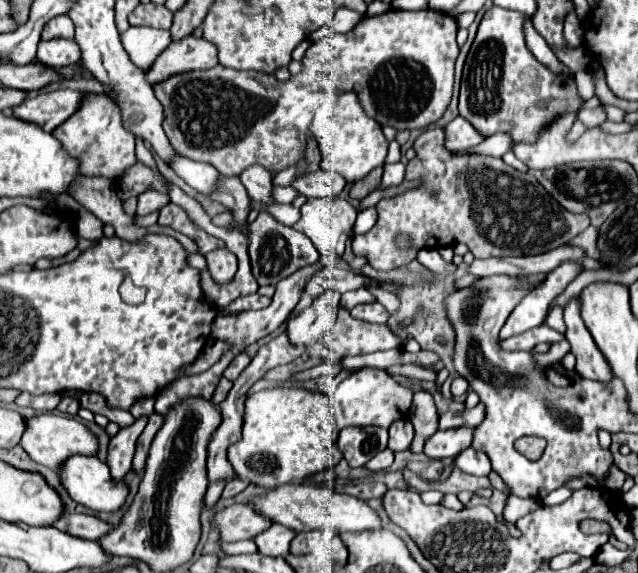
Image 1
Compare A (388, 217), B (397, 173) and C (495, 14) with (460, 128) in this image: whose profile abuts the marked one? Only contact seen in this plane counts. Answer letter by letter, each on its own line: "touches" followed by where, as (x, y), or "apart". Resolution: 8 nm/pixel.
A: touches (445, 144)
B: apart
C: touches (473, 125)

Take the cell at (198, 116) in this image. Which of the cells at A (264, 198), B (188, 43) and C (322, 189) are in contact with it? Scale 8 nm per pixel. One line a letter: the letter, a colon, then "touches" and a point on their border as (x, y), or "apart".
A: touches (259, 165)
B: touches (184, 71)
C: touches (336, 172)

